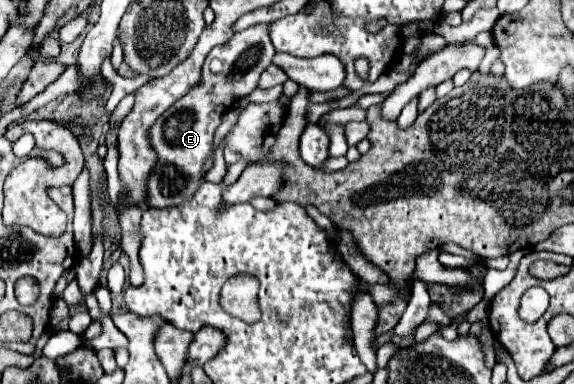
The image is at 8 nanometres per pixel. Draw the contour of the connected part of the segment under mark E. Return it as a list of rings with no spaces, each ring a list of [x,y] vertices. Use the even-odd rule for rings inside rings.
[[[253,25],[241,33],[235,33],[225,45],[219,45],[211,49],[207,55],[203,69],[201,69],[201,81],[195,85],[185,97],[175,101],[155,123],[153,129],[149,129],[149,141],[153,145],[153,151],[157,153],[157,167],[153,167],[153,173],[149,173],[149,201],[145,201],[147,207],[171,207],[179,205],[185,199],[189,199],[199,185],[203,183],[203,161],[211,153],[211,143],[213,143],[213,133],[221,123],[221,115],[237,103],[241,97],[249,95],[259,81],[259,75],[271,65],[273,59],[273,43],[269,39],[269,25]]]

